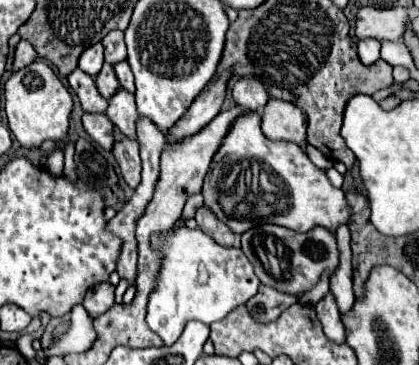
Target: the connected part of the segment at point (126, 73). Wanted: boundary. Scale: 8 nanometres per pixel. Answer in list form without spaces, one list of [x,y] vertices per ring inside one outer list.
[[[121,61],[121,63],[113,65],[113,67],[115,67],[115,73],[117,73],[117,79],[119,79],[121,87],[127,89],[129,93],[133,93],[135,91],[135,83],[133,83],[133,73],[131,73],[129,63],[127,61]]]

